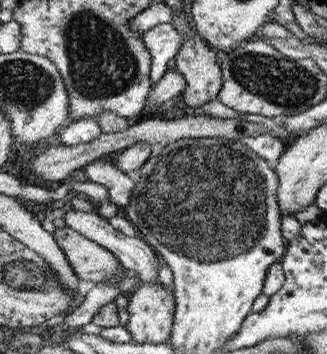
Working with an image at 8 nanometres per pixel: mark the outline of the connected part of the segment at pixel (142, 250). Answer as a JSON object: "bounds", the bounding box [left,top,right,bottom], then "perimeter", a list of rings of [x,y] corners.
{"bounds":[62,211,159,284],"perimeter":[[[68,211],[62,214],[64,221],[71,228],[77,229],[77,232],[82,232],[91,240],[97,241],[97,244],[104,245],[108,248],[120,261],[124,268],[135,270],[139,275],[140,282],[145,284],[156,284],[159,282],[159,261],[157,254],[151,245],[148,245],[140,236],[129,237],[117,231],[111,224],[108,223],[102,216],[96,212],[85,213],[83,211]]]}

